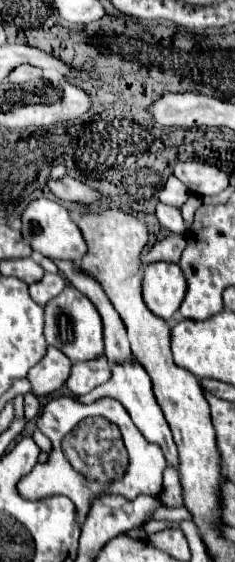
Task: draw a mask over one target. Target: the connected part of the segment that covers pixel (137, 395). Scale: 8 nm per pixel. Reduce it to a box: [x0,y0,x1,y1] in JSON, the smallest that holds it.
[76,362,178,468]

